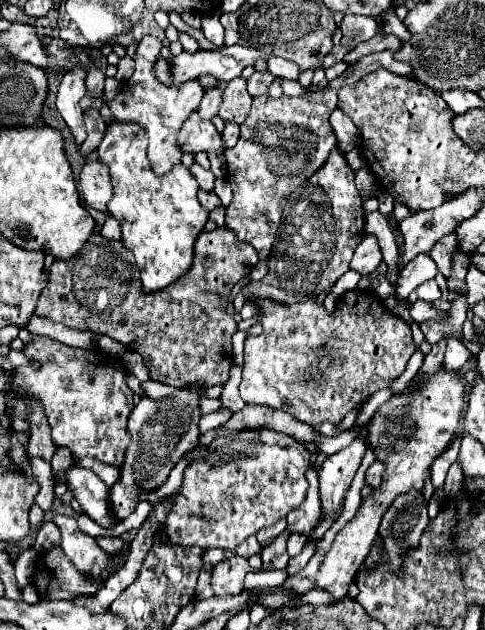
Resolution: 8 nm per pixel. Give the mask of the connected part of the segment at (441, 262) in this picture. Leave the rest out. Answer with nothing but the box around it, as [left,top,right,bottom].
[429,232,458,278]

